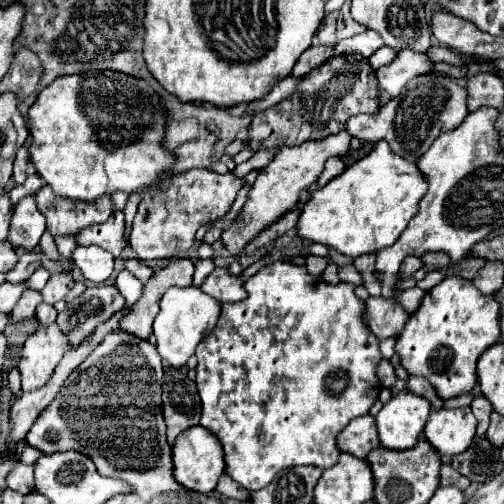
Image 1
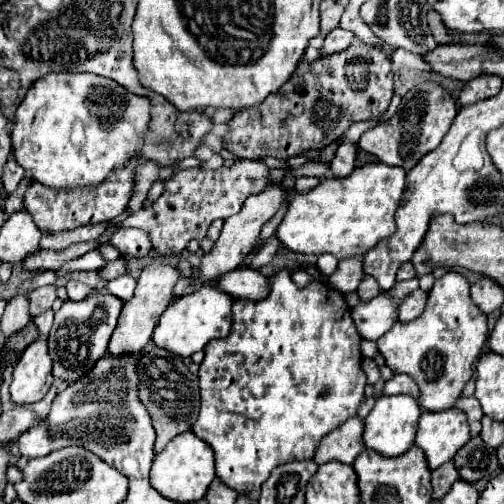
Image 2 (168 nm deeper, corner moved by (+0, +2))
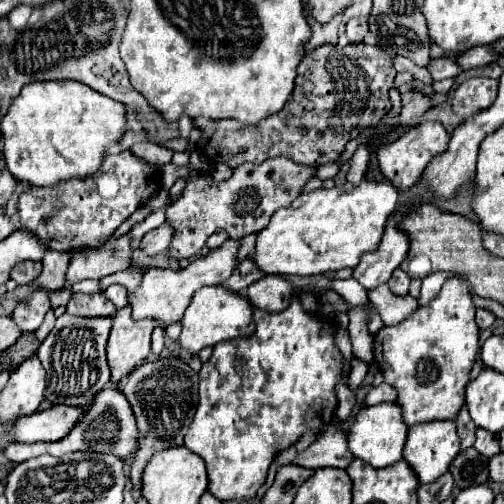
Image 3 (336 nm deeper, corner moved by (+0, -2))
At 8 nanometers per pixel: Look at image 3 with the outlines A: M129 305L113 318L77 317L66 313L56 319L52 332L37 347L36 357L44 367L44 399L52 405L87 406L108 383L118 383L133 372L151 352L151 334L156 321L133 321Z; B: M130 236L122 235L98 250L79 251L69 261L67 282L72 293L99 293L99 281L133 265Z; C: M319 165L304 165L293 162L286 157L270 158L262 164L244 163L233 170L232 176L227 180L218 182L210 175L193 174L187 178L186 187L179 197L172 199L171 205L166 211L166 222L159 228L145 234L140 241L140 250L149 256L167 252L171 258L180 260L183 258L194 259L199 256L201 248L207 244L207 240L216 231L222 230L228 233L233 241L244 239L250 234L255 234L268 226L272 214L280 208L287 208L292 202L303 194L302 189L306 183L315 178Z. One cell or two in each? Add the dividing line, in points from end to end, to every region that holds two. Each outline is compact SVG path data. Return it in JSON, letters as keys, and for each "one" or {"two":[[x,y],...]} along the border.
{"A":{"two":[[113,318],[105,345],[105,358],[109,367],[111,382]]},"B":{"two":[[98,281],[87,278],[70,286]]},"C":{"two":[[166,221],[174,230],[167,251]]}}

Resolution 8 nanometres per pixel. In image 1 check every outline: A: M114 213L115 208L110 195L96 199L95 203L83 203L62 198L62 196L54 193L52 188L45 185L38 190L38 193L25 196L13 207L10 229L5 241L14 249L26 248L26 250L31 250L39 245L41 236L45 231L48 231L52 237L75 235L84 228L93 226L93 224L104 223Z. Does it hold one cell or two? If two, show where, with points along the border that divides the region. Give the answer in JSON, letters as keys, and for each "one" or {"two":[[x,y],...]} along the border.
{"A":{"two":[[35,195],[35,205],[45,219],[46,230]]}}

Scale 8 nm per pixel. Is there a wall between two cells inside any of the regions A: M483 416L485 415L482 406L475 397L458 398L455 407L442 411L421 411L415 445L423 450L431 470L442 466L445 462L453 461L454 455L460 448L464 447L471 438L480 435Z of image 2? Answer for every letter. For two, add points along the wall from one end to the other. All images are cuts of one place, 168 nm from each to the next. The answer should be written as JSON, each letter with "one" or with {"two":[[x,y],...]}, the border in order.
{"A":{"two":[[454,407],[459,408],[465,414],[471,437]]}}

